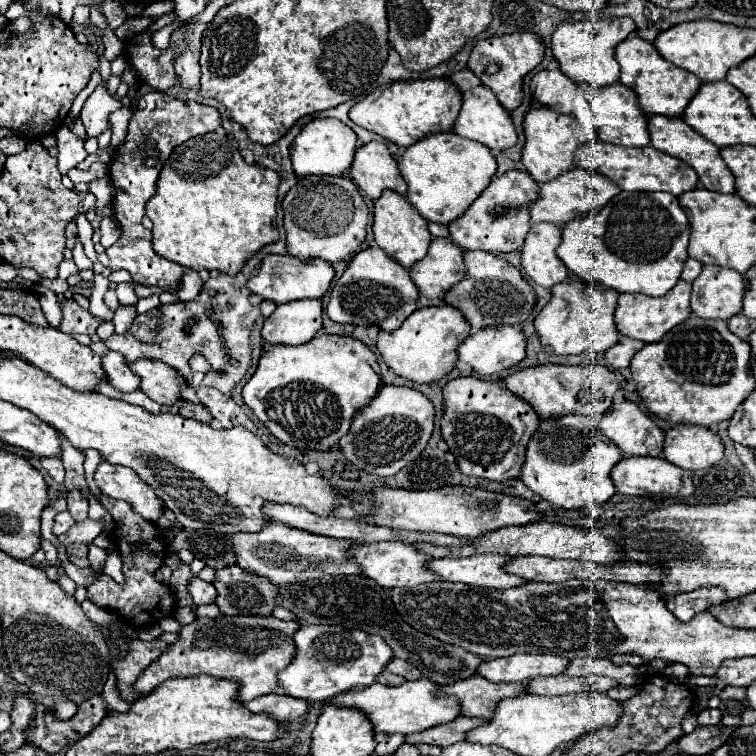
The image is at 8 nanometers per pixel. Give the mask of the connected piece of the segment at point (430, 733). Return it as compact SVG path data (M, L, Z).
M457 716L455 720L447 722L447 724L439 724L433 728L427 728L423 732L413 732L405 736L405 742L409 744L435 744L435 746L451 746L455 742L465 740L465 732L469 732L471 728L477 728L479 724L483 724L485 720L477 720L477 718L465 718L465 716Z

